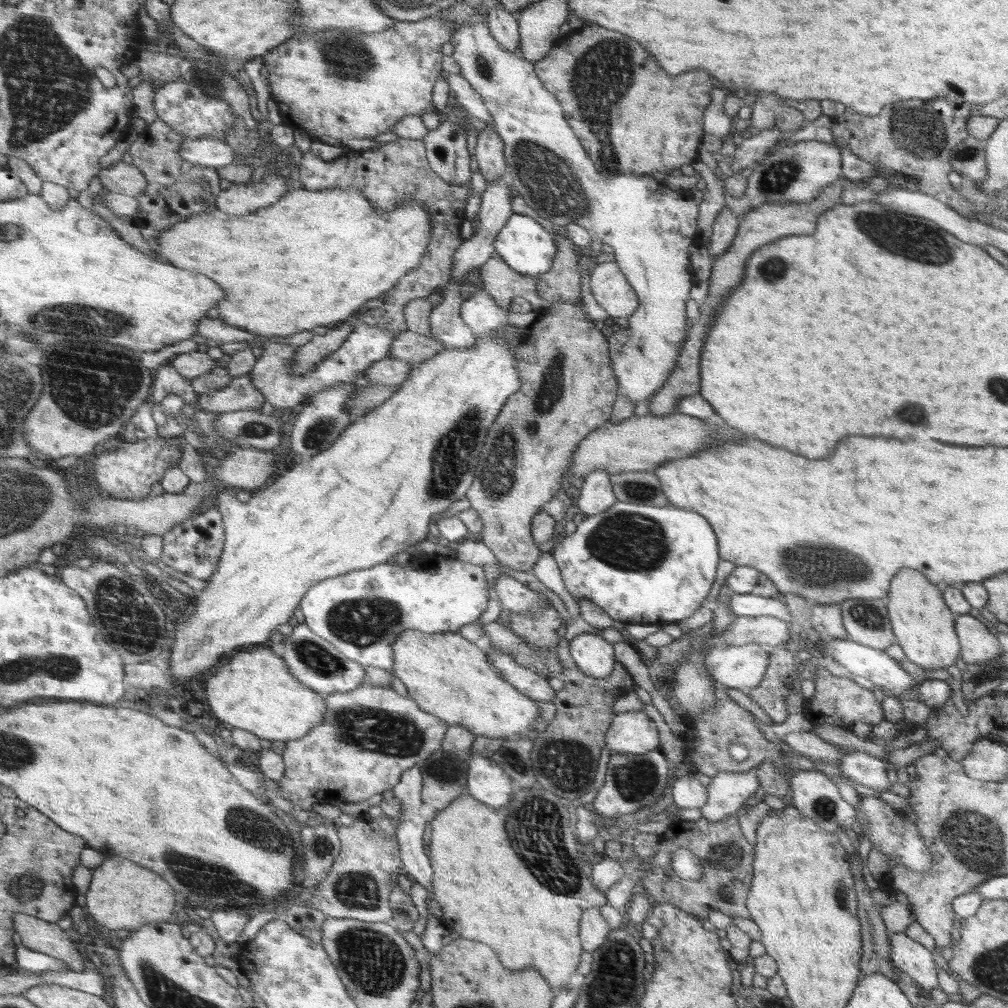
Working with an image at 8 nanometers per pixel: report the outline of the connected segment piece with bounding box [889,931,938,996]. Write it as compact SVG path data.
M889 933L889 955L893 964L916 981L926 996L928 990L938 986L936 967L932 960L932 952L904 933Z

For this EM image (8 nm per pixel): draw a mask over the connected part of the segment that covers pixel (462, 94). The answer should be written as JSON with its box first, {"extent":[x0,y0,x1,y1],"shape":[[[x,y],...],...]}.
{"extent":[444,72,494,125],"shape":[[[444,72],[444,79],[451,85],[457,101],[467,109],[473,121],[476,121],[480,125],[494,124],[482,97],[470,86],[470,83],[462,75]]]}

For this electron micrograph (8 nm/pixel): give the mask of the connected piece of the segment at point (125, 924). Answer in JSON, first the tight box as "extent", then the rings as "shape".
{"extent":[87,856,179,931],"shape":[[[120,856],[106,860],[98,870],[87,895],[87,909],[95,922],[112,930],[136,931],[153,923],[173,920],[179,893],[160,874]]]}

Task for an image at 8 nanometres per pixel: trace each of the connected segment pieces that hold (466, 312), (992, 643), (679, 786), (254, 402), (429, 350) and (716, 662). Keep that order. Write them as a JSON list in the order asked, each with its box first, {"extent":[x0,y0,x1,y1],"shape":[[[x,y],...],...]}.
[{"extent":[460,289,539,337],"shape":[[[482,289],[464,300],[462,307],[460,307],[460,314],[462,314],[462,320],[468,325],[468,328],[477,337],[482,337],[486,336],[488,332],[508,324],[527,329],[537,320],[539,311],[515,313],[510,310],[502,310],[494,302],[494,298]]]},{"extent":[956,613,1002,664],"shape":[[[966,613],[956,619],[956,632],[962,645],[962,660],[966,664],[992,662],[1002,655],[1000,642],[978,618]]]},{"extent":[671,775,710,808],"shape":[[[685,775],[679,779],[673,779],[671,793],[675,808],[700,808],[707,803],[710,794],[707,787],[702,785],[700,776],[690,777]]]},{"extent":[192,373,265,414],"shape":[[[248,373],[240,378],[234,378],[230,386],[209,394],[202,393],[201,401],[192,407],[197,414],[199,410],[224,414],[233,411],[261,409],[264,403],[265,397],[254,388],[252,377]]]},{"extent":[387,330,447,364],"shape":[[[406,330],[392,343],[387,355],[390,355],[390,358],[418,364],[447,349],[444,343],[432,336],[422,336],[417,332]]]},{"extent":[704,643,770,690],"shape":[[[720,643],[712,646],[708,651],[706,658],[704,658],[704,664],[707,665],[708,672],[720,685],[748,690],[757,688],[763,683],[764,676],[767,674],[770,655],[768,649],[758,643],[748,643],[740,646]]]}]

